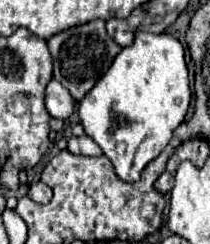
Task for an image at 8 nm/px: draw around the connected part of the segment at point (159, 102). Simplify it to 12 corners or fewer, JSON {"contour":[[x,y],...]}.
{"contour":[[136,33],[80,101],[86,135],[136,183],[184,121],[182,45]]}

